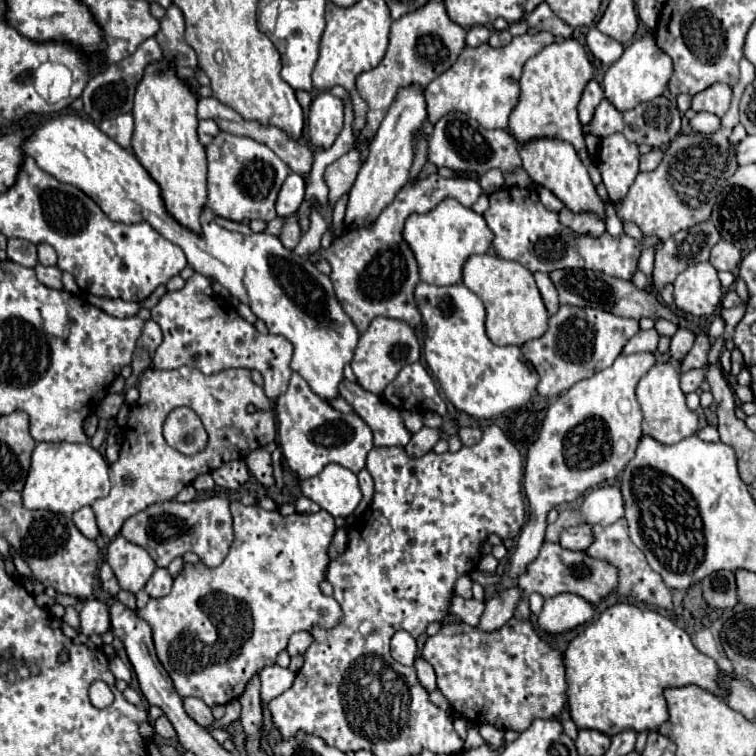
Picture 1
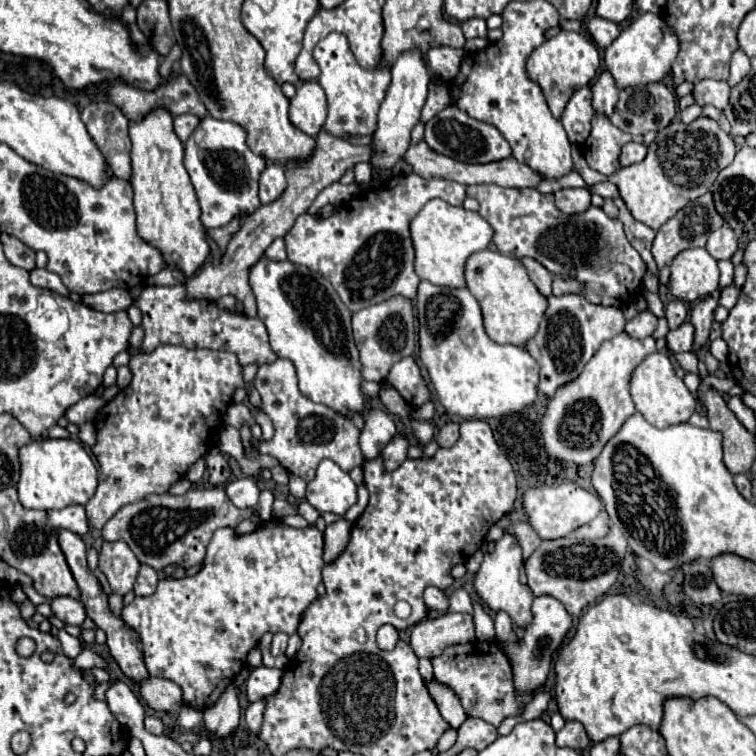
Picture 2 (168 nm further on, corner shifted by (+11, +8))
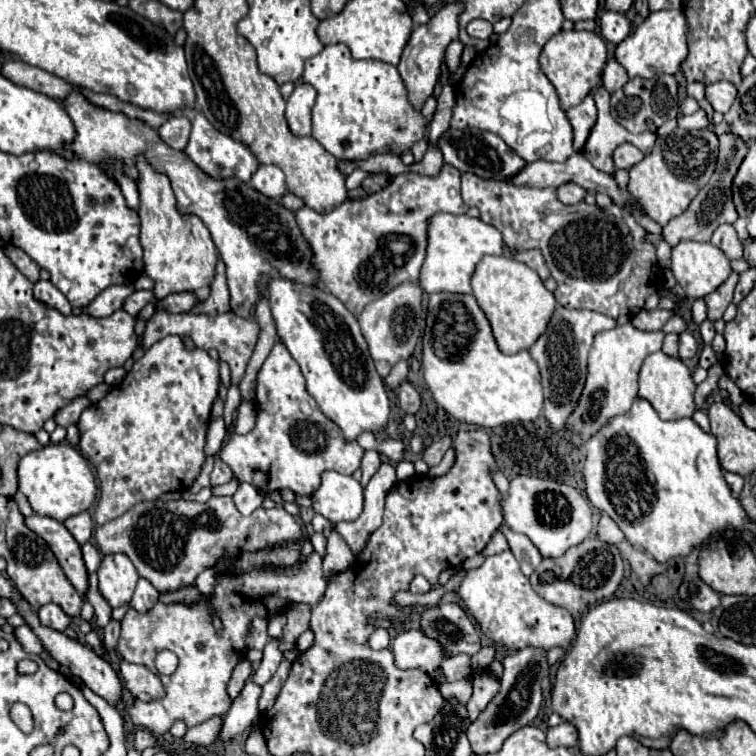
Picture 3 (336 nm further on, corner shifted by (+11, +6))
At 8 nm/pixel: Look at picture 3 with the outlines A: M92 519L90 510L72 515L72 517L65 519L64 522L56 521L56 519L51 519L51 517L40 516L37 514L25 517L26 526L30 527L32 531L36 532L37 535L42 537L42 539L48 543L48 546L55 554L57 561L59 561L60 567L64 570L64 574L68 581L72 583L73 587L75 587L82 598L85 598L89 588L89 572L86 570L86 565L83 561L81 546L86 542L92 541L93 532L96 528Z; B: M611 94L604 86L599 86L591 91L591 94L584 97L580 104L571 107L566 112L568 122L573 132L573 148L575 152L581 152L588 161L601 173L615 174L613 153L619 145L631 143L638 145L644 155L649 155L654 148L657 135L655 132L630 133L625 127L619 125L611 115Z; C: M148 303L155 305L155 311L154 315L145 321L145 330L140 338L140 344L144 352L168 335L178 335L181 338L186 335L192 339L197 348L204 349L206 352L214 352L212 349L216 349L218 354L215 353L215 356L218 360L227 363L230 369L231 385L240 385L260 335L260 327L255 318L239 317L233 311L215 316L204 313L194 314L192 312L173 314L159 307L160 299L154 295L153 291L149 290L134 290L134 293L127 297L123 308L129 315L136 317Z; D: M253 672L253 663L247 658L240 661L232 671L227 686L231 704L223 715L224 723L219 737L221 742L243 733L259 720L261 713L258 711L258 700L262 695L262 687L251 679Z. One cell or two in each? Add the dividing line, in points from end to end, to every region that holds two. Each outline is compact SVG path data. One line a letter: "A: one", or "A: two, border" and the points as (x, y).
A: two, border (63, 522), (63, 526), (80, 546)
B: two, border (591, 94), (596, 108), (596, 118), (588, 131), (581, 151)
C: one
D: two, border (250, 677), (241, 689), (231, 700)

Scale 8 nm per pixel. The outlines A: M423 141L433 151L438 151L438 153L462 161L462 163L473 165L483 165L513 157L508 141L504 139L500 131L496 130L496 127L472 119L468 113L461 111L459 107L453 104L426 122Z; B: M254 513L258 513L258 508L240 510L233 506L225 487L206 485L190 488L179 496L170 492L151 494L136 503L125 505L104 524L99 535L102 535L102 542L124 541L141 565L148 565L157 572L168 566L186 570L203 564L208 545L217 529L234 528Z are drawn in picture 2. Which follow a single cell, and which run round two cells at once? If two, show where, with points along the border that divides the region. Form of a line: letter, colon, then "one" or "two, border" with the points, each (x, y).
A: one
B: one

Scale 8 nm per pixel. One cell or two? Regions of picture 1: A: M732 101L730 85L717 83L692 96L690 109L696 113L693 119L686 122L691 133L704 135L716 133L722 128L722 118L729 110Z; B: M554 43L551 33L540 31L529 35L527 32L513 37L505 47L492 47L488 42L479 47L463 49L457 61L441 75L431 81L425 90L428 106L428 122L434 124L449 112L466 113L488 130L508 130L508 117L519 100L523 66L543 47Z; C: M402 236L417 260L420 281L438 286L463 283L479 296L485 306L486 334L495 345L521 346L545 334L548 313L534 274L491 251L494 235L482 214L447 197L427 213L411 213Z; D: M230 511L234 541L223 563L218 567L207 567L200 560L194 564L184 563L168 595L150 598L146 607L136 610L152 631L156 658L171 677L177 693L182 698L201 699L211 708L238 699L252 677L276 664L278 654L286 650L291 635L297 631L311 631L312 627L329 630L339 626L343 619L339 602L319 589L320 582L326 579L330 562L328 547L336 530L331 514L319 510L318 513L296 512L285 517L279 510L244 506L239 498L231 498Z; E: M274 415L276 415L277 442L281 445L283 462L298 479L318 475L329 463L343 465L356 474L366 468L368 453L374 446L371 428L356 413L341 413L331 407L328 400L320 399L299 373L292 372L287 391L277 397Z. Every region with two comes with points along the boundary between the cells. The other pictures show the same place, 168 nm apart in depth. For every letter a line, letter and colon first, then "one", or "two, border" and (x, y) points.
A: two, border (696, 113), (708, 111), (717, 114), (721, 118)
B: one
C: two, border (490, 251), (471, 254), (464, 261), (461, 270), (462, 282)
D: one
E: one

